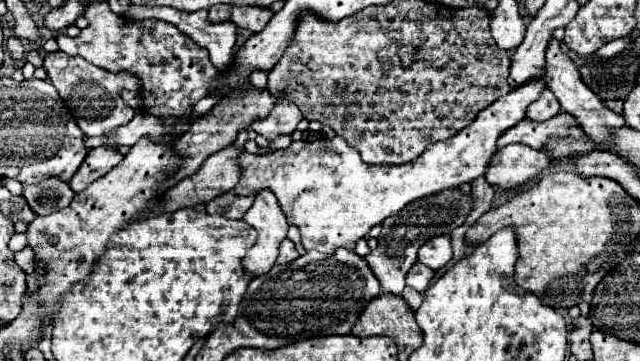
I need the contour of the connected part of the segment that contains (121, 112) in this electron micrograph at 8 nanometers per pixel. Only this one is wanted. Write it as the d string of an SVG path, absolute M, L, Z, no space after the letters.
M64 52L46 54L44 56L44 68L48 72L50 82L54 84L60 98L66 102L66 106L70 108L76 124L80 126L80 130L86 136L102 136L108 130L114 130L116 126L126 124L128 120L134 118L136 110L130 108L120 98L120 90L126 88L126 84L134 84L134 90L138 90L140 80L136 76L126 74L126 72L112 74L112 72L108 72L104 68L96 68L94 64L86 62L80 56L68 56Z

